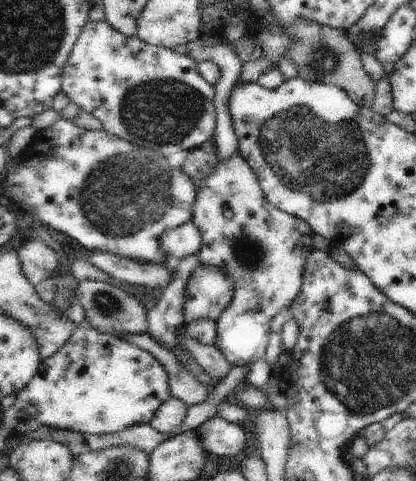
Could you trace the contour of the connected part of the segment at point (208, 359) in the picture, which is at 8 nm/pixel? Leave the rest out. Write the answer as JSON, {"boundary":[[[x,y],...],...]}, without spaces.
{"boundary":[[[186,327],[177,330],[178,343],[184,345],[191,357],[213,379],[221,382],[233,368],[231,363],[216,345],[206,345],[189,338],[185,333]]]}

